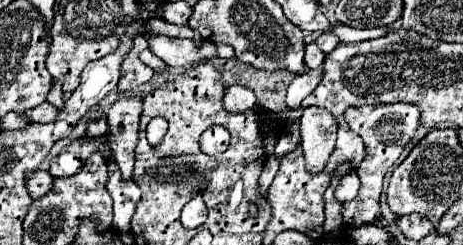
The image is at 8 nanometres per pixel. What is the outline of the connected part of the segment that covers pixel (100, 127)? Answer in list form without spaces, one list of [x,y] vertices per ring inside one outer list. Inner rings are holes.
[[[103,115],[103,117],[99,117],[99,119],[95,119],[95,121],[91,121],[89,125],[87,125],[87,135],[91,137],[91,135],[101,135],[101,133],[105,133],[109,127],[107,127],[107,117]]]

